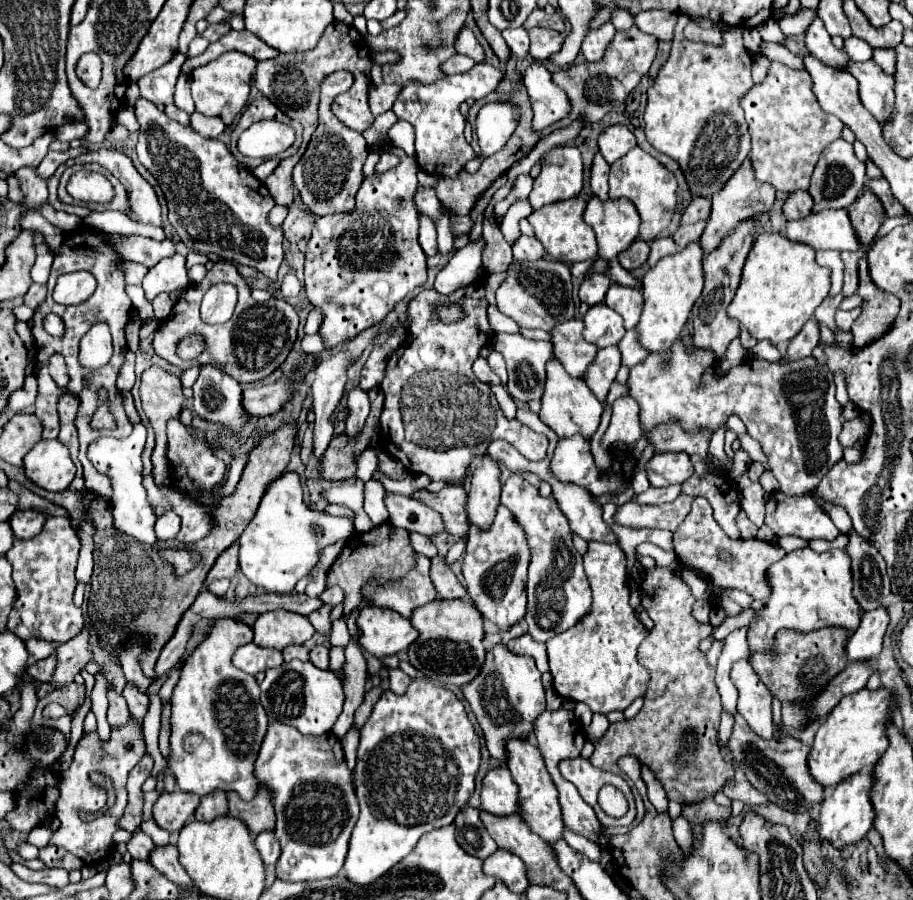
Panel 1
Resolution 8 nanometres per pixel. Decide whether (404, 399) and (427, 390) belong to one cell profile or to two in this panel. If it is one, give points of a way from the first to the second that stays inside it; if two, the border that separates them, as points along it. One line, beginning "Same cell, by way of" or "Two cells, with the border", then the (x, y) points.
Same cell, by way of (410, 403)

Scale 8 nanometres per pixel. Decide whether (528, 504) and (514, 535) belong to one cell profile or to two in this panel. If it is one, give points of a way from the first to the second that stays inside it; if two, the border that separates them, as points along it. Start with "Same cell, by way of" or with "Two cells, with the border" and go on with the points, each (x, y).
Two cells, with the border (501, 503), (507, 506), (512, 511), (512, 514), (515, 514), (516, 520), (520, 523), (520, 526), (523, 526), (524, 532), (527, 534), (531, 558)

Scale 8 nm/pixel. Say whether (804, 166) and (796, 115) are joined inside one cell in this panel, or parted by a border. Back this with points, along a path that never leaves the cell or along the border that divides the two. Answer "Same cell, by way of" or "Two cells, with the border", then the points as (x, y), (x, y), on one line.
Same cell, by way of (798, 140)

